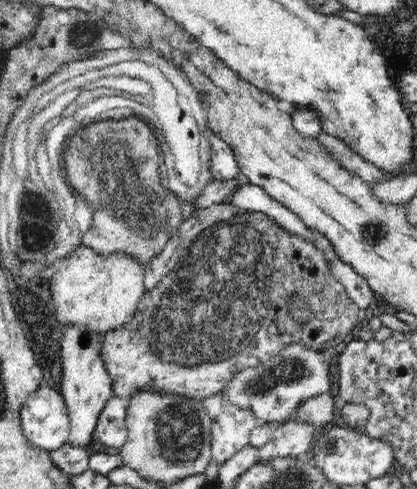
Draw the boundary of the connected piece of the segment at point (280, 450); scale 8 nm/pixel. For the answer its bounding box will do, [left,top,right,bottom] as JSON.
[257,420,314,464]

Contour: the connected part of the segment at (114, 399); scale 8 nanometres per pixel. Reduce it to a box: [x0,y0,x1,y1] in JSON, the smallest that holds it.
[94,395,129,451]

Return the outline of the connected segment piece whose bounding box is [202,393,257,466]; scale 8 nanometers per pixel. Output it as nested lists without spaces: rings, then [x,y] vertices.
[[[218,393],[203,400],[202,403],[203,412],[207,412],[211,418],[211,458],[214,462],[218,463],[219,466],[224,466],[224,464],[234,458],[234,456],[244,450],[244,448],[251,446],[251,432],[257,425],[256,417],[254,417],[250,411],[236,409],[232,403],[228,403],[228,401],[222,399]]]

